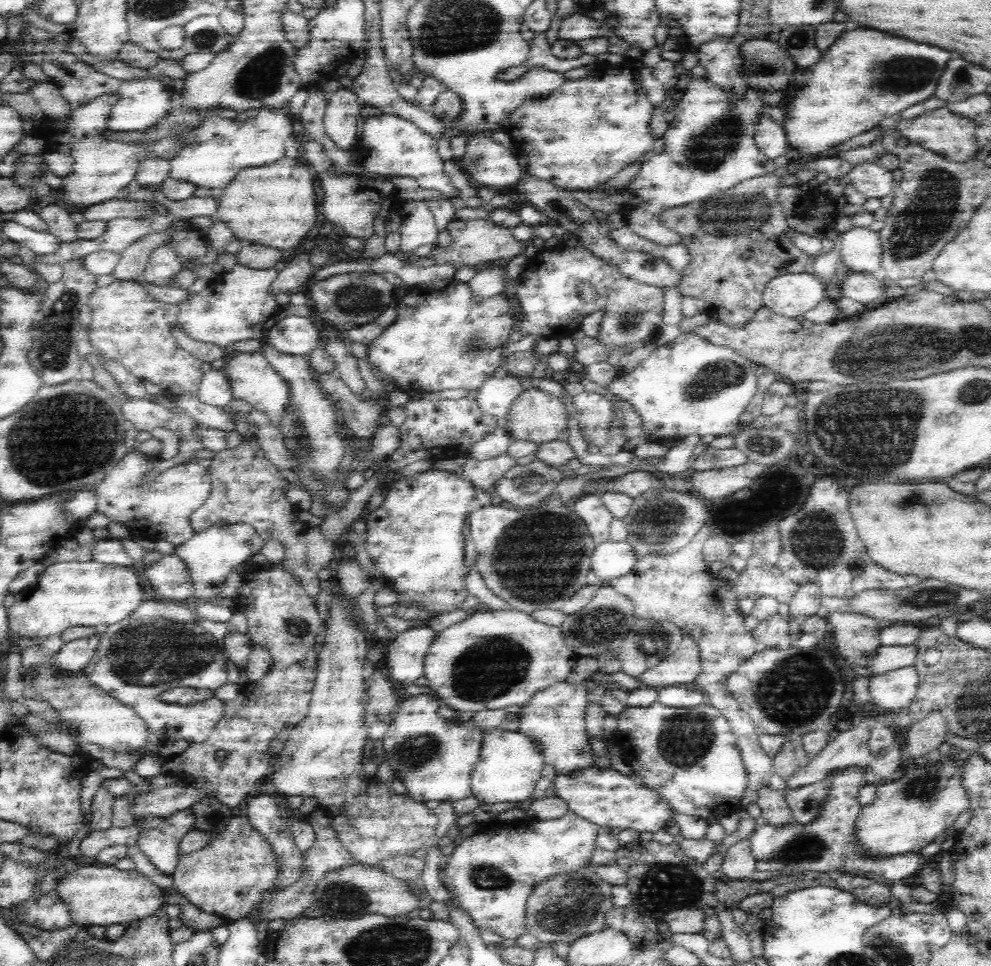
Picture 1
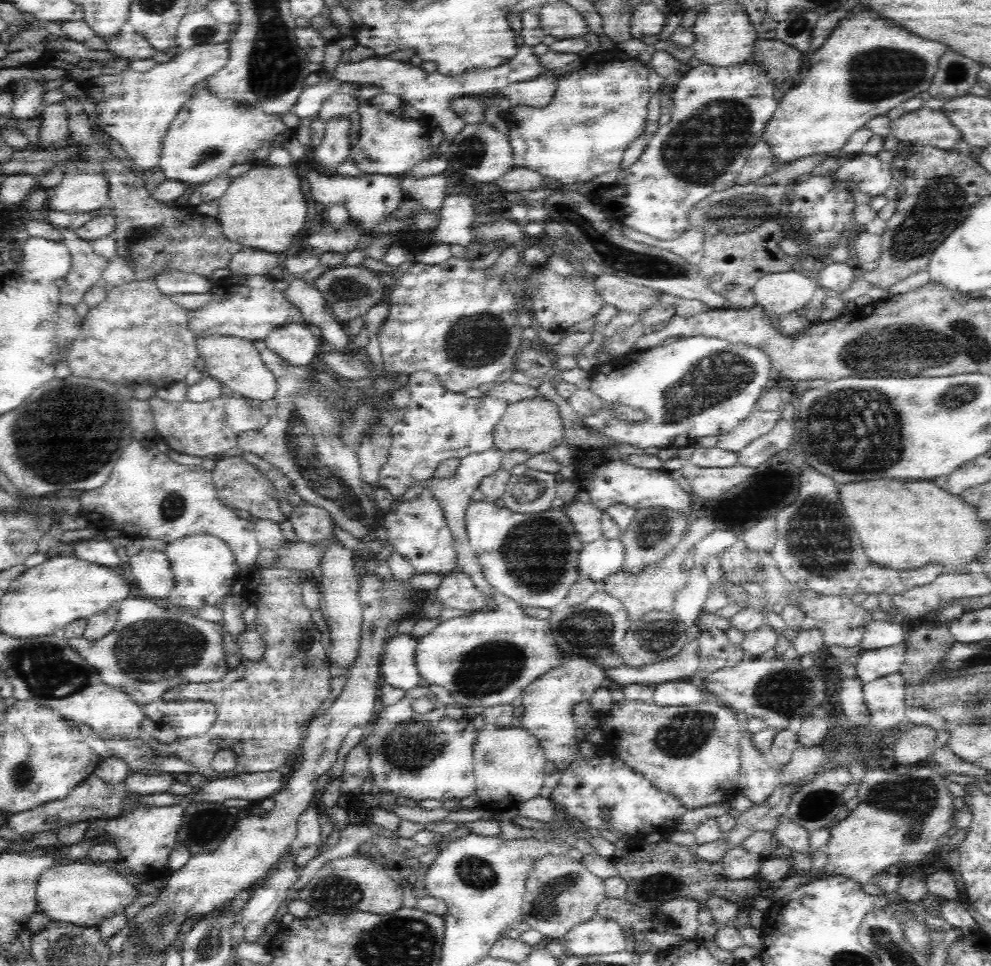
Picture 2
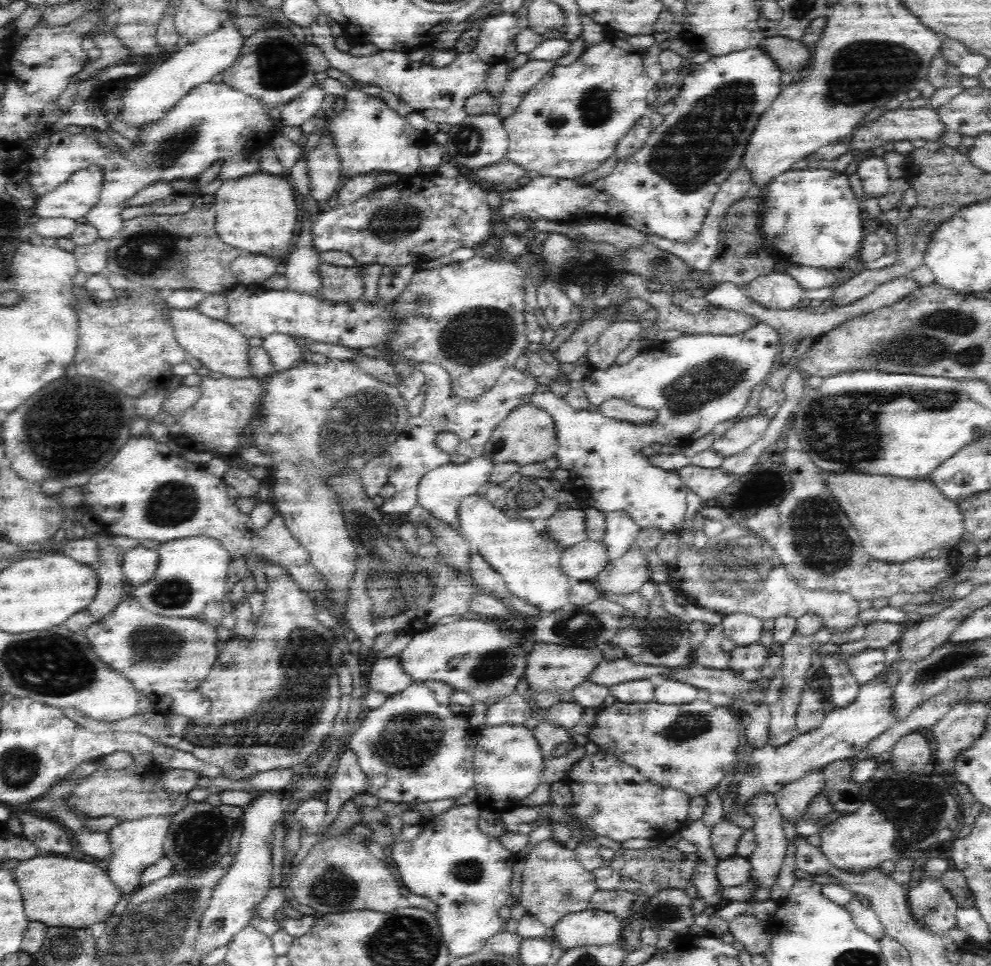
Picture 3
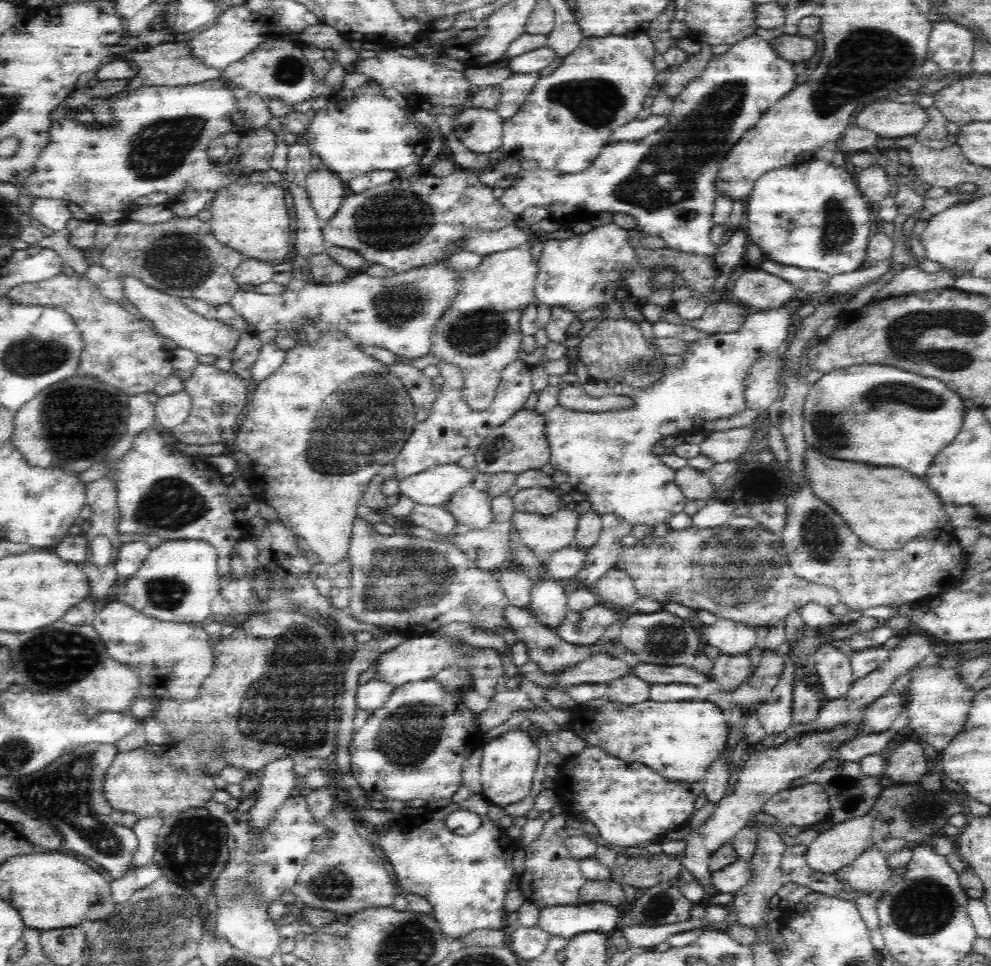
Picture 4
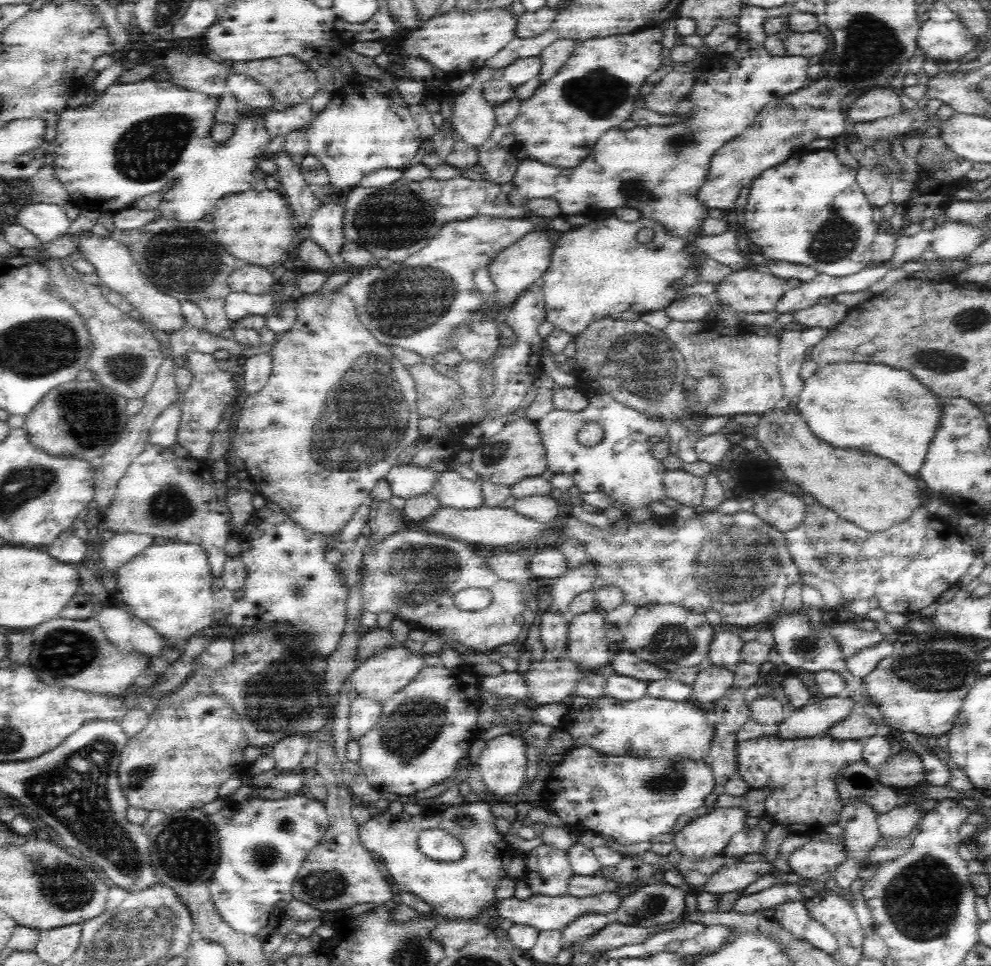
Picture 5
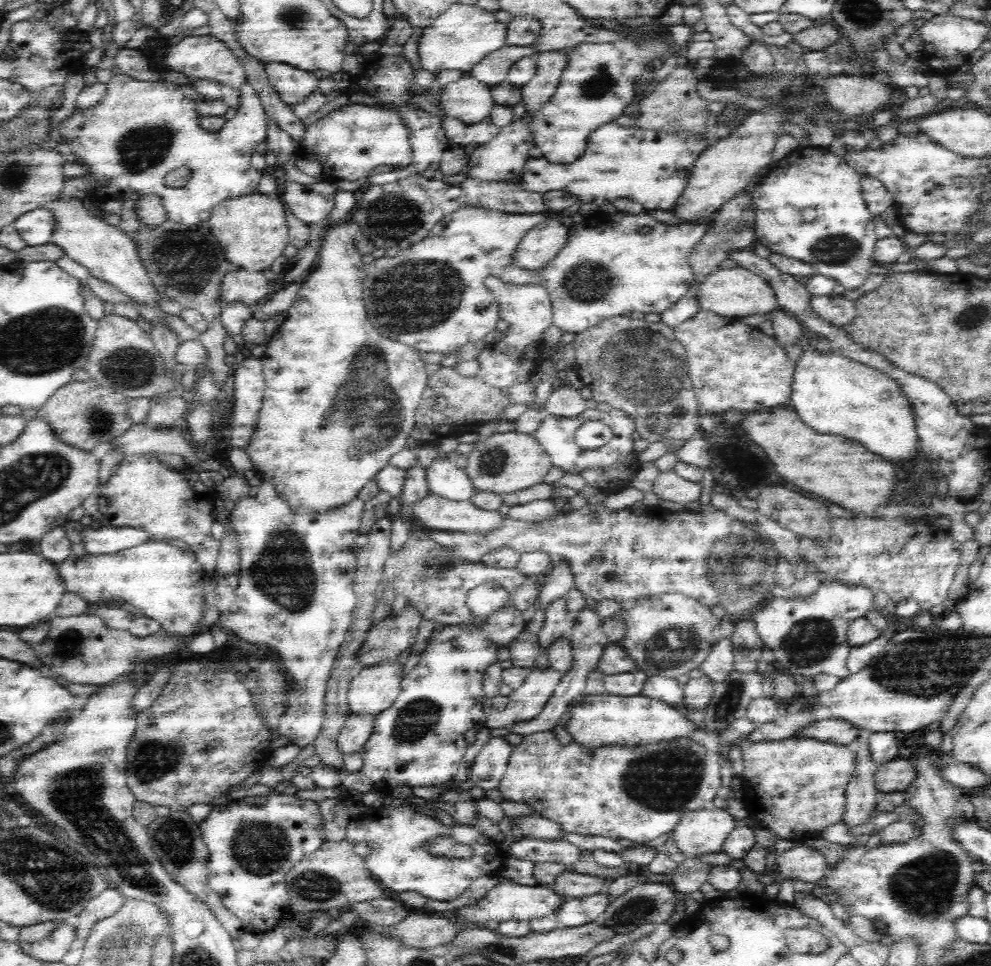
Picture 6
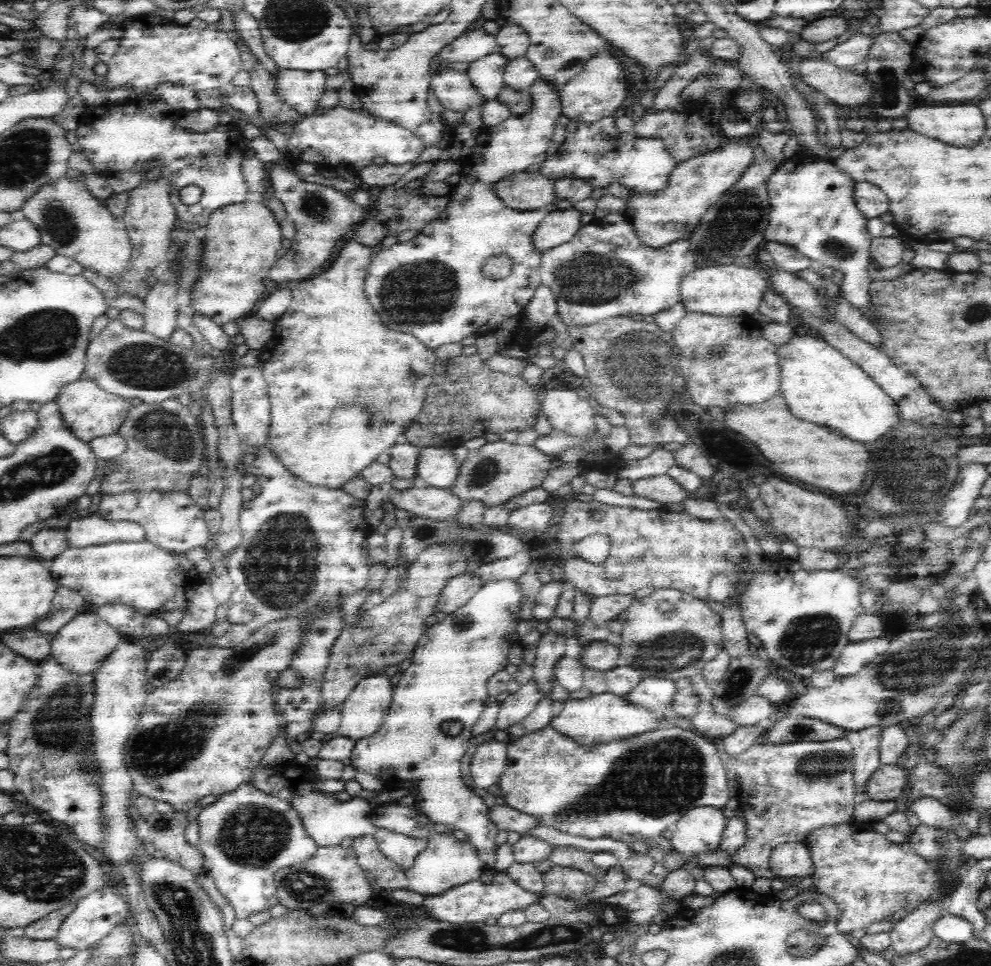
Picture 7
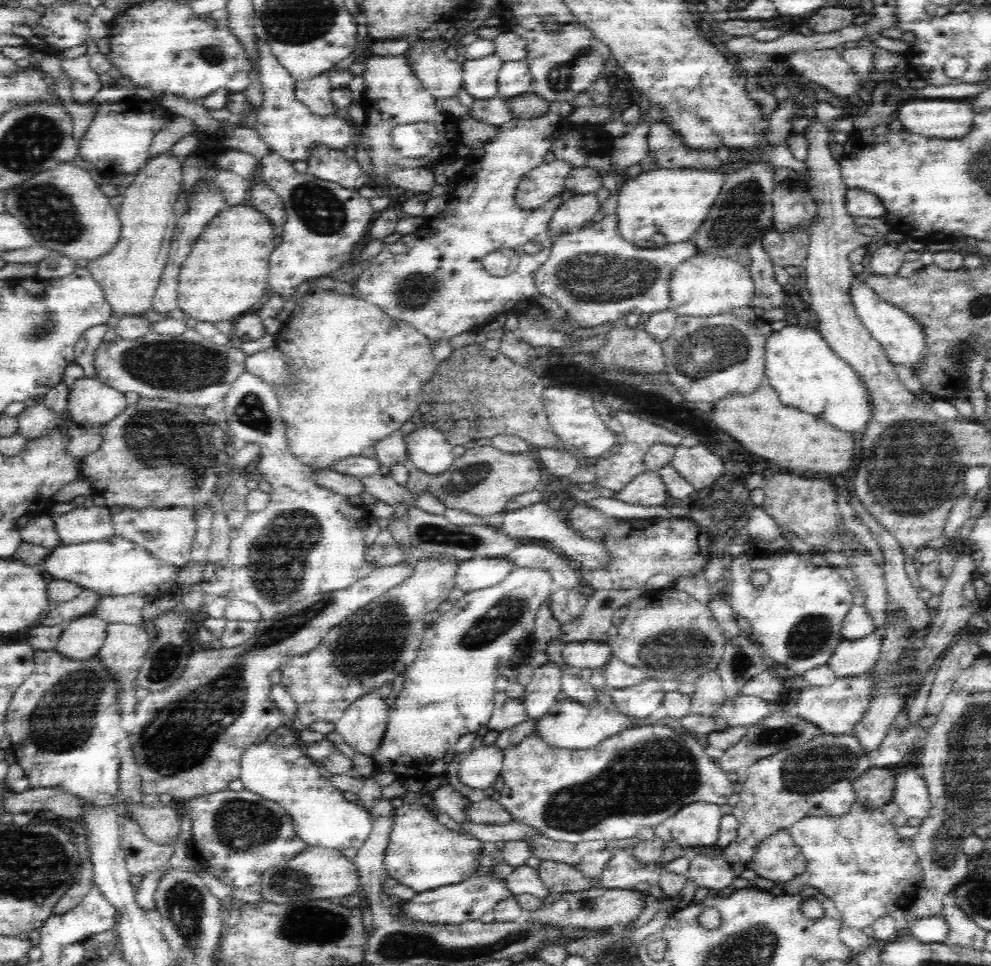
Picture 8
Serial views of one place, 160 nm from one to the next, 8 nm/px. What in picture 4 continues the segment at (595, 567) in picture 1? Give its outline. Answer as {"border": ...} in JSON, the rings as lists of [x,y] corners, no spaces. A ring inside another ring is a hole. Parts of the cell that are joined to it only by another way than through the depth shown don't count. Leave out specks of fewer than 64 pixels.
{"border":[[[570,546],[553,552],[543,560],[543,566],[558,580],[566,580],[575,577],[587,561],[588,550],[582,550],[577,546]]]}

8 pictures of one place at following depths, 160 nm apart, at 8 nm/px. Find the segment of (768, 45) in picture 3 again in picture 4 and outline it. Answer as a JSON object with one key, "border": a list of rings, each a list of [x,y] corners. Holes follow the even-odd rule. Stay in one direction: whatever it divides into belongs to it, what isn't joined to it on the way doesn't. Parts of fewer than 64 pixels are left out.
{"border":[[[780,35],[770,40],[770,46],[777,52],[778,57],[792,64],[806,62],[814,56],[816,43],[814,39],[802,38],[796,35]]]}

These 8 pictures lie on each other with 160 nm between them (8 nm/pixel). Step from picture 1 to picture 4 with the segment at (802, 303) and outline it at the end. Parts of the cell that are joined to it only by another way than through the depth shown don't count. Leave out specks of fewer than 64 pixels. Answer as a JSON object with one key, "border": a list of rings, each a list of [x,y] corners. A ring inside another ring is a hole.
{"border":[[[759,267],[747,268],[740,278],[733,278],[729,286],[734,301],[740,300],[743,305],[758,310],[769,311],[780,308],[794,300],[795,290],[790,283],[779,276],[774,276]]]}

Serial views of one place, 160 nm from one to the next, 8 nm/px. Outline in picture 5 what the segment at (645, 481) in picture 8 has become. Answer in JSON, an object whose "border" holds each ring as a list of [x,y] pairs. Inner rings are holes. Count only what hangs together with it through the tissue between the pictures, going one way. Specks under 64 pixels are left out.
{"border":[[[680,468],[666,471],[663,485],[667,496],[672,500],[699,509],[705,491],[706,479],[694,476]]]}

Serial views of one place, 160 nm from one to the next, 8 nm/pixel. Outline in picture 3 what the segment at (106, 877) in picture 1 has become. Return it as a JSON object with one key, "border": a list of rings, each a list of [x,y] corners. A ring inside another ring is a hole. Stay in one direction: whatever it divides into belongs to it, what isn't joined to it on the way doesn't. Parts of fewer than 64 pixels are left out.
{"border":[[[42,853],[34,858],[20,861],[15,866],[15,877],[23,896],[24,911],[29,922],[42,922],[50,927],[92,929],[98,922],[104,923],[108,920],[120,900],[125,898],[102,865],[58,854]]]}

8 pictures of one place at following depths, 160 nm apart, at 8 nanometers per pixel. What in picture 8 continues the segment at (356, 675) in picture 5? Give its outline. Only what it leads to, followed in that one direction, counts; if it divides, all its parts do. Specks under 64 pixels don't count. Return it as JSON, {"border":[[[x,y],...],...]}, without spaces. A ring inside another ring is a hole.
{"border":[[[379,690],[360,696],[334,723],[334,730],[356,752],[372,757],[388,722],[389,706]]]}

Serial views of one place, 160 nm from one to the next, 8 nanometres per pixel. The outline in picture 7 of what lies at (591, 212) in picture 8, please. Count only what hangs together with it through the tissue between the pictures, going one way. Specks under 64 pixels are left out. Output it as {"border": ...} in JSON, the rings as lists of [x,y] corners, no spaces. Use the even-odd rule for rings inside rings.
{"border":[[[572,207],[570,210],[555,210],[541,221],[532,235],[532,247],[544,254],[551,248],[569,241],[581,228],[581,213]]]}

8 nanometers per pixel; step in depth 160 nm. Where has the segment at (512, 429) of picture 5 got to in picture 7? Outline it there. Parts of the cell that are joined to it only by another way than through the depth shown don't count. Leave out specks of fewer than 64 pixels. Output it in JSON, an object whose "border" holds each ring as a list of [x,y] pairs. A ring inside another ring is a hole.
{"border":[[[502,439],[488,441],[468,453],[467,459],[460,465],[457,481],[450,491],[464,501],[480,499],[486,506],[501,505],[509,511],[529,504],[547,502],[548,491],[544,490],[541,484],[553,467],[553,459],[540,452],[534,444],[512,444]]]}

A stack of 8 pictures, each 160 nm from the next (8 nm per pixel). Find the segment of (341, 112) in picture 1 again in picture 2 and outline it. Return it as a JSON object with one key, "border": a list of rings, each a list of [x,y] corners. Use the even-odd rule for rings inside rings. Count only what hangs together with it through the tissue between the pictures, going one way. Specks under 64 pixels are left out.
{"border":[[[336,116],[325,122],[325,135],[322,144],[311,148],[315,160],[314,168],[326,172],[335,172],[338,164],[342,164],[349,156],[350,119],[347,116]]]}

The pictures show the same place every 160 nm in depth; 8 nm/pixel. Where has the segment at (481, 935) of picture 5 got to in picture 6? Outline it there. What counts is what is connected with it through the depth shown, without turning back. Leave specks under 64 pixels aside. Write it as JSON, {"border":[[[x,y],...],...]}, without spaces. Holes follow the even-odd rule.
{"border":[[[413,912],[402,922],[383,930],[399,938],[406,946],[436,948],[436,946],[450,944],[462,928],[454,919],[431,917]]]}

